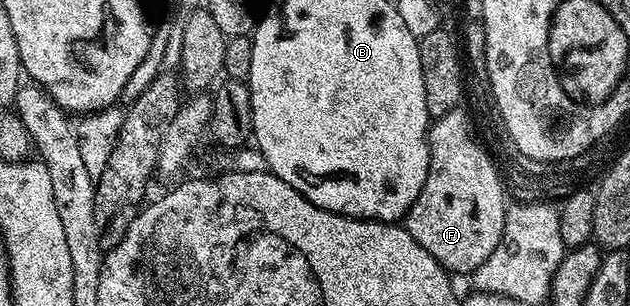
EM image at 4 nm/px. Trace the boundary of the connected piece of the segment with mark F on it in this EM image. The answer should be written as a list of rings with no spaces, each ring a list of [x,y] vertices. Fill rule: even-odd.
[[[460,107],[449,111],[449,115],[434,118],[427,143],[429,171],[425,175],[425,187],[421,187],[421,195],[407,212],[405,228],[444,269],[452,274],[471,275],[477,267],[481,267],[481,263],[485,263],[485,259],[489,259],[489,255],[493,255],[493,247],[501,243],[509,197],[505,192],[503,179],[499,176],[496,162],[479,146],[465,109]]]

